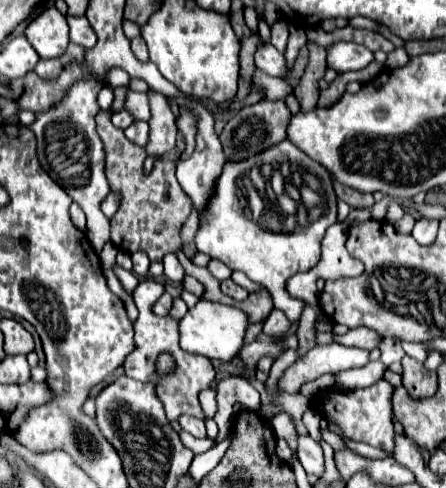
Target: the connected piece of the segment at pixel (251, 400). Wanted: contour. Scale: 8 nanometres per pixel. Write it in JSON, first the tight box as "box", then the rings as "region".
{"box":[214,376,260,442],"region":[[[230,376],[218,382],[218,414],[214,418],[219,428],[216,442],[222,442],[230,434],[230,422],[234,414],[232,406],[236,402],[240,402],[242,406],[252,406],[252,410],[256,410],[260,404],[260,396],[254,386],[240,376]]]}

